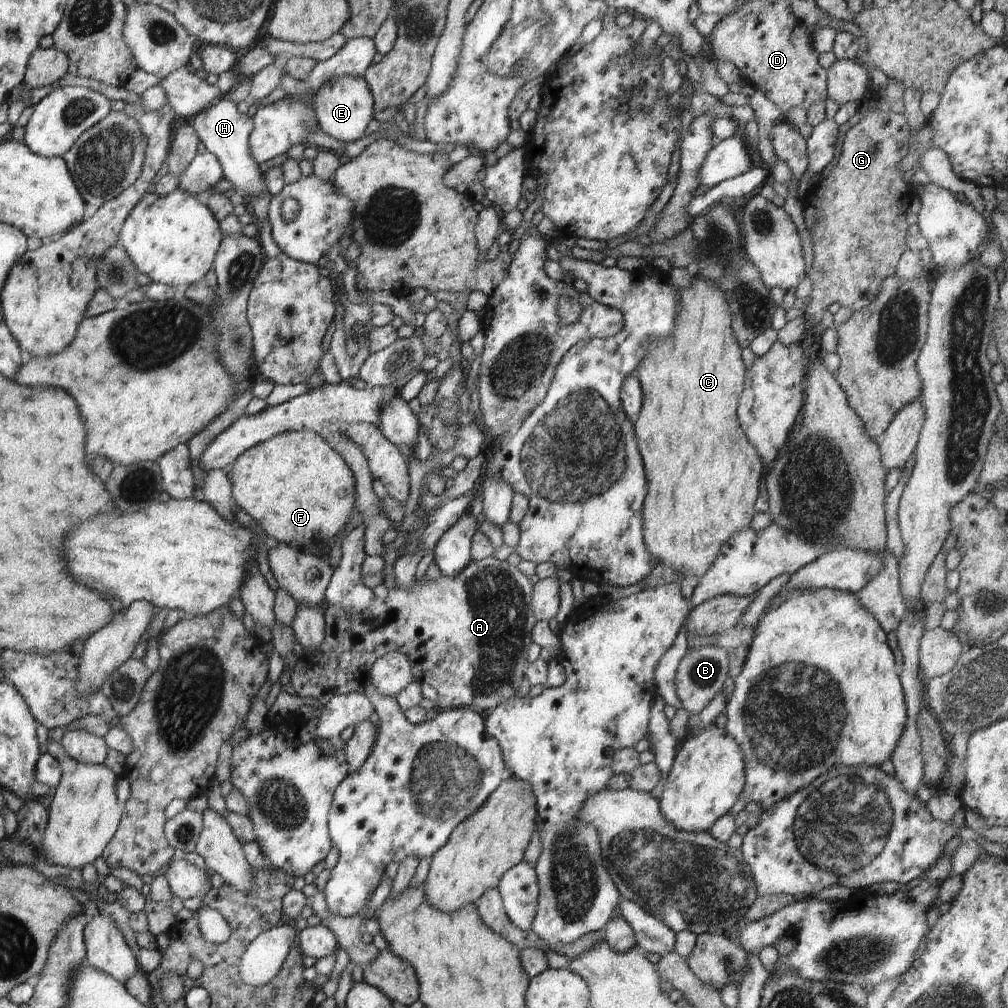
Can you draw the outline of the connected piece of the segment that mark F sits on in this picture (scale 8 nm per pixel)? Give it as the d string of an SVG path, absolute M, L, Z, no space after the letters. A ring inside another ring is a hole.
M288 430L288 432L276 434L276 436L270 438L270 440L258 442L256 446L248 448L246 452L241 456L238 456L230 468L231 471L229 472L229 479L231 482L232 498L234 498L234 502L236 502L236 505L240 509L244 510L246 514L249 514L256 524L262 526L271 541L285 543L290 546L294 546L295 548L299 548L300 550L305 550L307 553L311 553L312 555L321 557L322 552L318 550L318 546L316 546L316 544L326 544L326 542L331 541L334 542L334 537L338 534L338 530L346 526L346 523L349 522L350 514L355 512L355 480L348 464L344 462L342 456L340 456L338 452L335 452L333 448L330 447L330 444L326 442L321 434L317 434L312 430L300 430L293 432Z

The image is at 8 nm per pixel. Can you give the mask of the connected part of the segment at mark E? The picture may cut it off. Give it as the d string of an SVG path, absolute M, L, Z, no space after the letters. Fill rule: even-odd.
M342 76L334 78L332 82L326 82L326 86L318 90L314 102L316 102L319 129L342 142L354 142L365 136L368 124L374 118L374 98L363 77Z

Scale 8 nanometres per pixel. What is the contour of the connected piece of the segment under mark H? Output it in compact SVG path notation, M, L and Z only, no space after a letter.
M224 98L218 104L212 104L206 110L196 113L190 124L197 133L199 142L206 146L206 151L216 156L224 178L232 183L235 191L248 196L250 201L268 191L268 184L264 180L265 172L261 170L258 160L250 156L248 147L248 140L253 130L253 118L238 112L236 104Z

